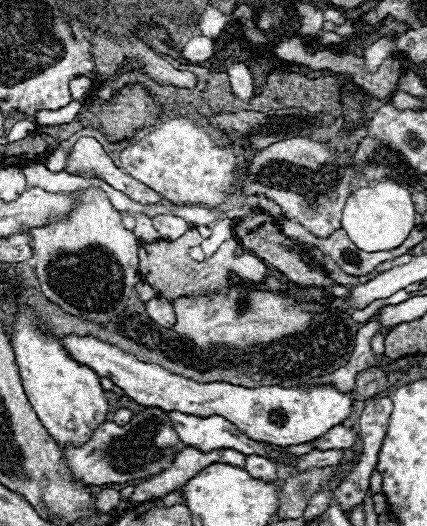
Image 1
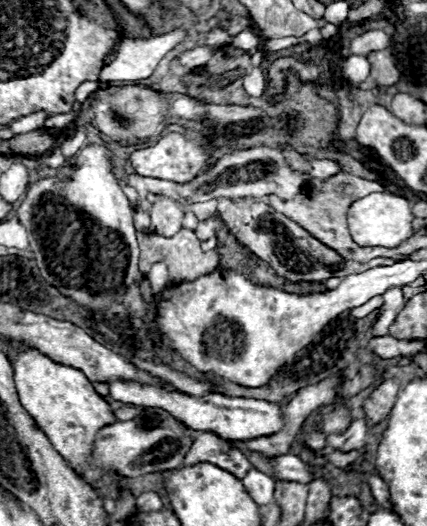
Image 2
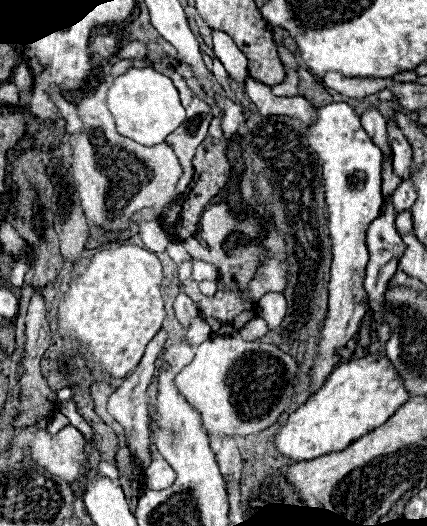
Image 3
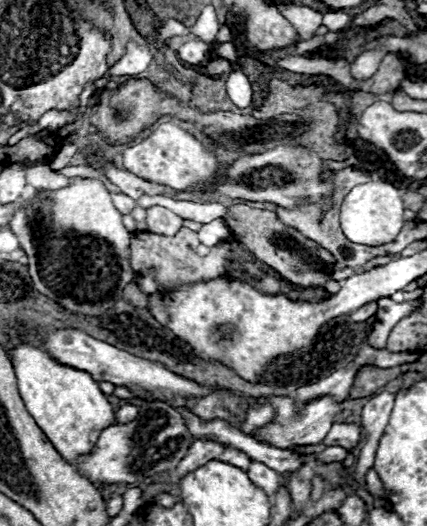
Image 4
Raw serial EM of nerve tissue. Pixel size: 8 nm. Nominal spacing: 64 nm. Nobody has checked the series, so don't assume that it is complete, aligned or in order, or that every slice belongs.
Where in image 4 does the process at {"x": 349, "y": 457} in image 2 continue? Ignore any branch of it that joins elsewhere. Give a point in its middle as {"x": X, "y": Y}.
{"x": 333, "y": 454}

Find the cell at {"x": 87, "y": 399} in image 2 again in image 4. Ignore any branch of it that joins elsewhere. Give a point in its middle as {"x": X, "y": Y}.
{"x": 65, "y": 402}

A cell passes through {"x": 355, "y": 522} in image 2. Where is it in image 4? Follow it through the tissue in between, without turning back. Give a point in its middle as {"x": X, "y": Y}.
{"x": 353, "y": 511}

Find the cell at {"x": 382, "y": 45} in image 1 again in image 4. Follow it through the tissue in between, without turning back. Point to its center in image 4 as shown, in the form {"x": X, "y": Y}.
{"x": 364, "y": 67}

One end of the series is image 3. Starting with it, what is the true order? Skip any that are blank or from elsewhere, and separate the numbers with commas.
3, 1, 4, 2

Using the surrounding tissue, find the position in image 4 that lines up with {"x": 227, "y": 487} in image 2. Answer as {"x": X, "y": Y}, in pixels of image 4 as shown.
{"x": 234, "y": 481}

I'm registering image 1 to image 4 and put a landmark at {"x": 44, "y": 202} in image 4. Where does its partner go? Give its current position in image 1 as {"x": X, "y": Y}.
{"x": 46, "y": 201}

